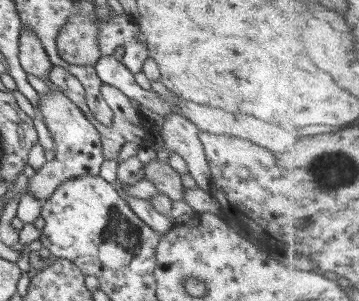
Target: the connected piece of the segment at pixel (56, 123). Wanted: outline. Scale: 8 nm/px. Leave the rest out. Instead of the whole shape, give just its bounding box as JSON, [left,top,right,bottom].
[23,90,104,202]

